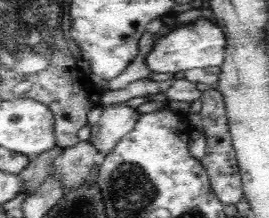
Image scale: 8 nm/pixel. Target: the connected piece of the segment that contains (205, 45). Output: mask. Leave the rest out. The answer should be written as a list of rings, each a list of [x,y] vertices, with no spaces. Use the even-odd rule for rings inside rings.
[[[200,17],[187,25],[175,27],[164,37],[157,39],[144,60],[153,73],[175,74],[178,71],[187,71],[187,69],[207,69],[215,65],[219,67],[223,63],[227,43],[220,25]]]

